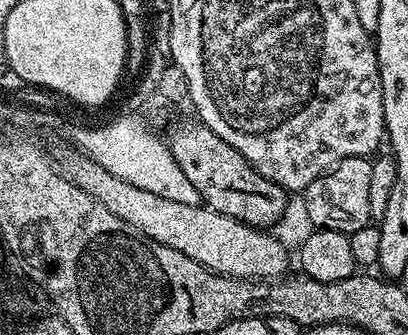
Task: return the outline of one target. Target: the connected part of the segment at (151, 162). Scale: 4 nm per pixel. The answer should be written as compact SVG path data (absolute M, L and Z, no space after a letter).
M121 116L111 129L99 133L82 135L82 150L87 157L102 164L106 172L118 176L122 180L134 184L134 188L146 188L146 192L154 192L158 196L166 196L166 200L178 200L178 204L197 204L200 193L186 180L186 172L178 168L178 160L168 150L167 141L160 137L157 141L148 139L145 129L134 124L131 116Z

